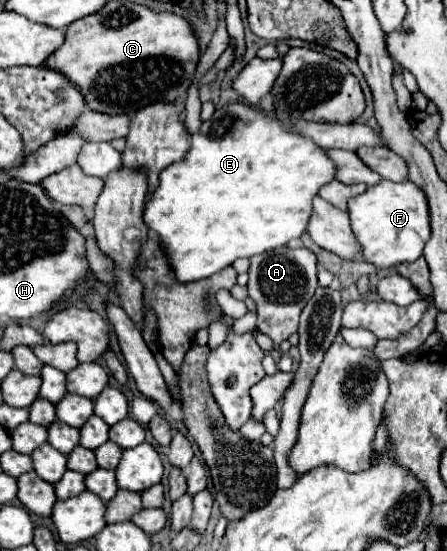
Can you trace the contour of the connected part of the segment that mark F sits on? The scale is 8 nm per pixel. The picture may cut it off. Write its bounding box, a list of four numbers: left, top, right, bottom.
[348,181,430,269]

